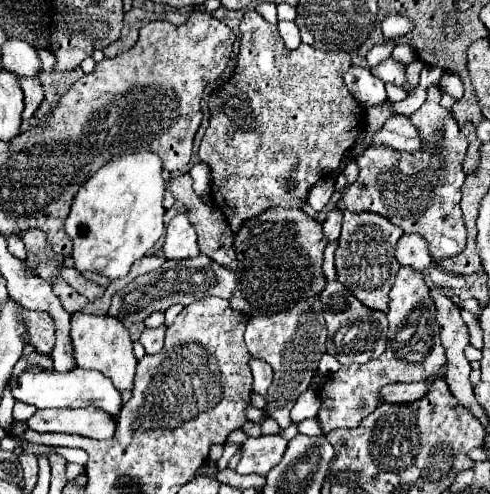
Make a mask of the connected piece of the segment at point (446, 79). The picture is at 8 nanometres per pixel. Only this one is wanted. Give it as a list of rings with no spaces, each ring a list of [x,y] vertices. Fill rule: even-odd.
[[[444,74],[442,76],[442,80],[440,80],[440,84],[438,84],[440,88],[444,88],[448,94],[452,94],[456,100],[460,100],[462,96],[464,96],[464,86],[462,86],[462,80],[460,80],[460,76],[456,76],[456,74]]]

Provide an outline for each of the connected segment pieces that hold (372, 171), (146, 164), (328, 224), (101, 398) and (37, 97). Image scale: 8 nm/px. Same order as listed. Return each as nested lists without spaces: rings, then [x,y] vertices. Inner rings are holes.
[[[431,86],[427,90],[426,102],[418,112],[409,116],[418,128],[422,139],[422,150],[395,152],[388,146],[370,146],[362,156],[356,158],[360,166],[358,180],[348,188],[338,206],[352,212],[376,212],[392,220],[406,234],[420,234],[430,244],[432,260],[450,258],[460,254],[466,244],[466,228],[460,210],[460,188],[466,178],[462,160],[468,148],[464,134],[458,130],[450,110],[440,106],[441,90]]]
[[[124,150],[112,156],[96,174],[88,178],[88,182],[78,190],[70,216],[66,218],[66,232],[74,242],[72,258],[78,272],[90,270],[108,278],[124,278],[130,266],[146,256],[146,252],[156,244],[156,240],[164,234],[164,214],[162,206],[166,182],[162,178],[162,162],[158,154],[148,150]]]
[[[334,206],[332,210],[328,210],[328,216],[322,224],[322,230],[324,230],[324,236],[328,242],[334,242],[338,238],[340,226],[342,226],[342,210],[338,206]]]
[[[46,370],[46,372],[22,372],[18,378],[14,378],[10,382],[10,390],[12,396],[20,402],[32,404],[36,408],[98,408],[108,412],[110,416],[118,416],[118,412],[124,406],[124,400],[120,396],[120,390],[116,390],[116,386],[112,386],[112,380],[106,378],[100,372],[94,370],[70,370],[70,372],[54,372],[54,370]]]
[[[18,76],[18,82],[20,82],[20,88],[24,92],[24,114],[22,114],[22,118],[28,120],[36,112],[40,102],[44,100],[44,92],[42,92],[38,78],[20,78]]]

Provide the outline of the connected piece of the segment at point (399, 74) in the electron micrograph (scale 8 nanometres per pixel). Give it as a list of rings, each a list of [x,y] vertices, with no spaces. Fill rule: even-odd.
[[[392,58],[384,60],[378,68],[372,70],[372,74],[378,76],[380,80],[384,80],[384,82],[392,82],[392,84],[396,84],[400,88],[408,88],[408,80],[406,80],[406,74],[404,74],[404,66],[400,62],[392,60]]]

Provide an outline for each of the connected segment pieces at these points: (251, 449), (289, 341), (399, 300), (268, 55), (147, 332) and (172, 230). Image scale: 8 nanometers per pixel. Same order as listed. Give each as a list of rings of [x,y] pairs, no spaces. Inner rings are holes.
[[[258,436],[258,438],[248,438],[242,444],[242,460],[236,466],[238,474],[262,474],[266,476],[270,468],[274,468],[284,450],[286,450],[286,440],[280,436]]]
[[[310,294],[298,300],[292,308],[276,312],[272,316],[252,316],[246,326],[246,348],[250,356],[266,360],[274,368],[274,382],[268,388],[266,412],[272,416],[280,428],[292,424],[290,408],[296,398],[308,388],[314,372],[318,370],[318,362],[322,358],[326,342],[326,322],[324,310],[320,306],[320,296]]]
[[[402,266],[396,274],[396,284],[390,290],[390,310],[388,310],[388,346],[384,350],[384,354],[376,360],[376,362],[368,362],[368,364],[350,364],[350,366],[340,366],[340,370],[336,374],[332,374],[328,378],[328,382],[324,384],[322,392],[320,392],[320,410],[318,410],[318,422],[324,434],[336,430],[336,428],[356,428],[360,424],[360,420],[370,414],[378,404],[378,394],[380,388],[392,382],[420,382],[420,380],[428,380],[436,374],[442,372],[442,366],[446,362],[444,356],[444,348],[440,344],[440,336],[438,336],[438,324],[436,324],[436,306],[430,298],[430,288],[426,286],[424,274],[418,270],[412,270],[410,266]]]
[[[256,10],[244,14],[240,38],[242,46],[236,72],[208,100],[210,126],[198,150],[200,160],[212,170],[212,200],[226,216],[232,232],[244,220],[274,206],[304,210],[310,188],[340,166],[344,152],[352,148],[358,136],[360,124],[360,106],[342,78],[352,66],[346,52],[322,52],[308,44],[300,44],[294,52],[288,52],[276,24],[266,22]]]
[[[164,324],[158,328],[144,328],[140,342],[142,342],[146,354],[156,354],[164,346],[164,332],[166,332]]]
[[[186,210],[176,214],[170,220],[170,224],[166,226],[162,252],[170,260],[194,258],[200,254],[198,242],[196,242],[196,230],[194,230],[194,226],[190,222],[190,214]]]

